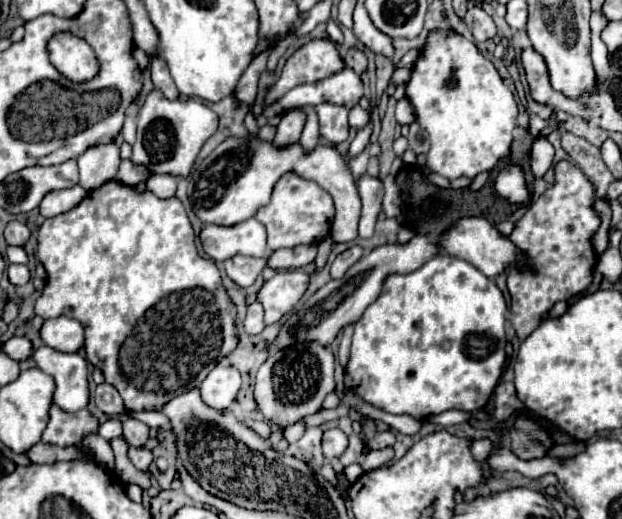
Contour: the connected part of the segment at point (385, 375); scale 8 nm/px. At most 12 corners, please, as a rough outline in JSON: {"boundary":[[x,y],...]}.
{"boundary":[[436,255],[356,321],[344,387],[416,421],[484,407],[506,301]]}

